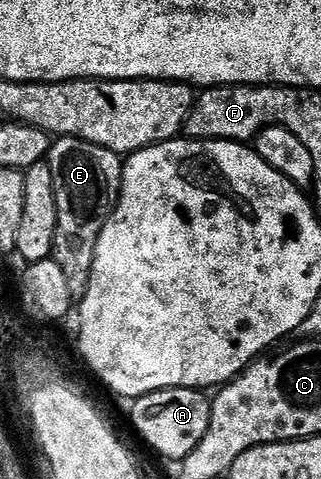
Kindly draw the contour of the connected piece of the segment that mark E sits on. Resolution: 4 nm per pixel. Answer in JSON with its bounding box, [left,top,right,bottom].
[47,137,123,297]

